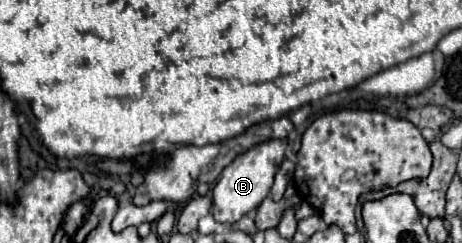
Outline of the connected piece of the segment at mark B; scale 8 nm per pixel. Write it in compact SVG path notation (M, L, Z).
M265 141L249 151L241 153L231 165L227 165L219 177L219 181L213 187L213 217L219 223L237 223L243 215L247 215L251 209L257 209L261 201L269 195L273 177L285 157L287 141Z

